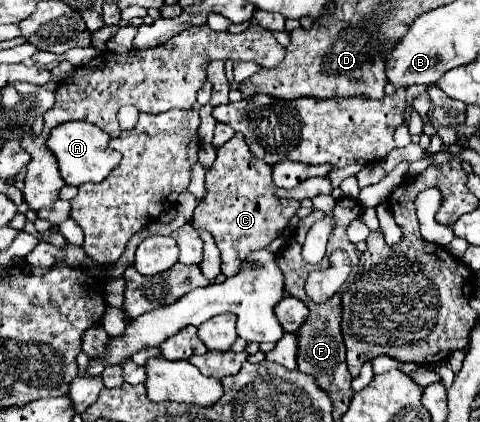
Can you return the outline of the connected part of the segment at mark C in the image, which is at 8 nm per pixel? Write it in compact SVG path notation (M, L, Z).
M235 133L217 149L217 159L205 177L205 189L207 195L193 213L193 225L207 229L213 235L221 251L221 271L227 277L233 277L239 271L239 263L249 251L265 249L279 237L301 207L295 199L279 199L275 195L277 187L271 179L271 165L261 163L261 159L249 151L241 133Z

